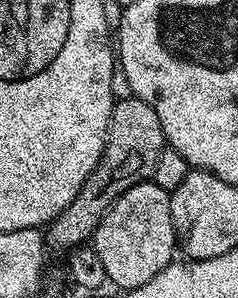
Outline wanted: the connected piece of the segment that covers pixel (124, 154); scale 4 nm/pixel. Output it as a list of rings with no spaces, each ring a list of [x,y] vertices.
[[[126,94],[123,100],[122,97],[115,99],[104,154],[96,170],[88,174],[88,182],[80,186],[80,194],[76,194],[70,205],[48,226],[49,243],[64,250],[85,245],[109,208],[125,192],[132,190],[132,186],[145,184],[153,177],[160,150],[164,147],[167,142],[164,130],[160,130],[160,118],[156,118],[156,110],[152,110],[148,102],[133,94]]]

